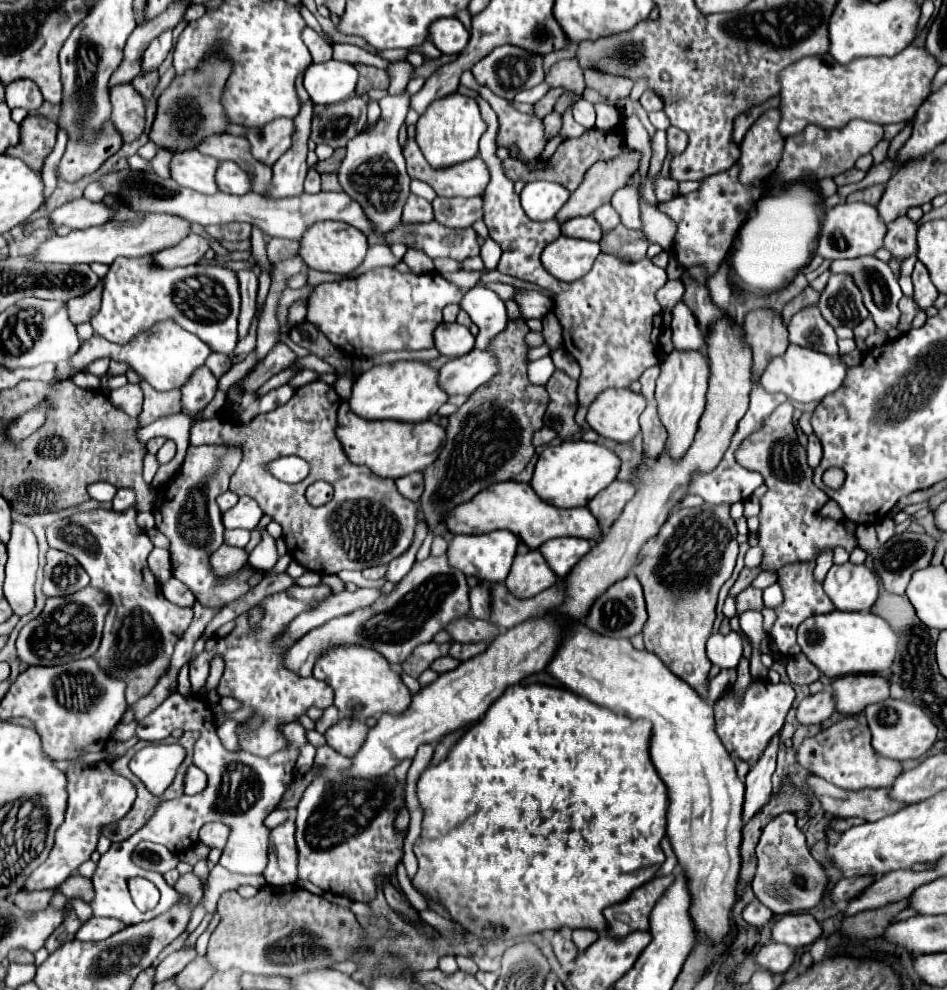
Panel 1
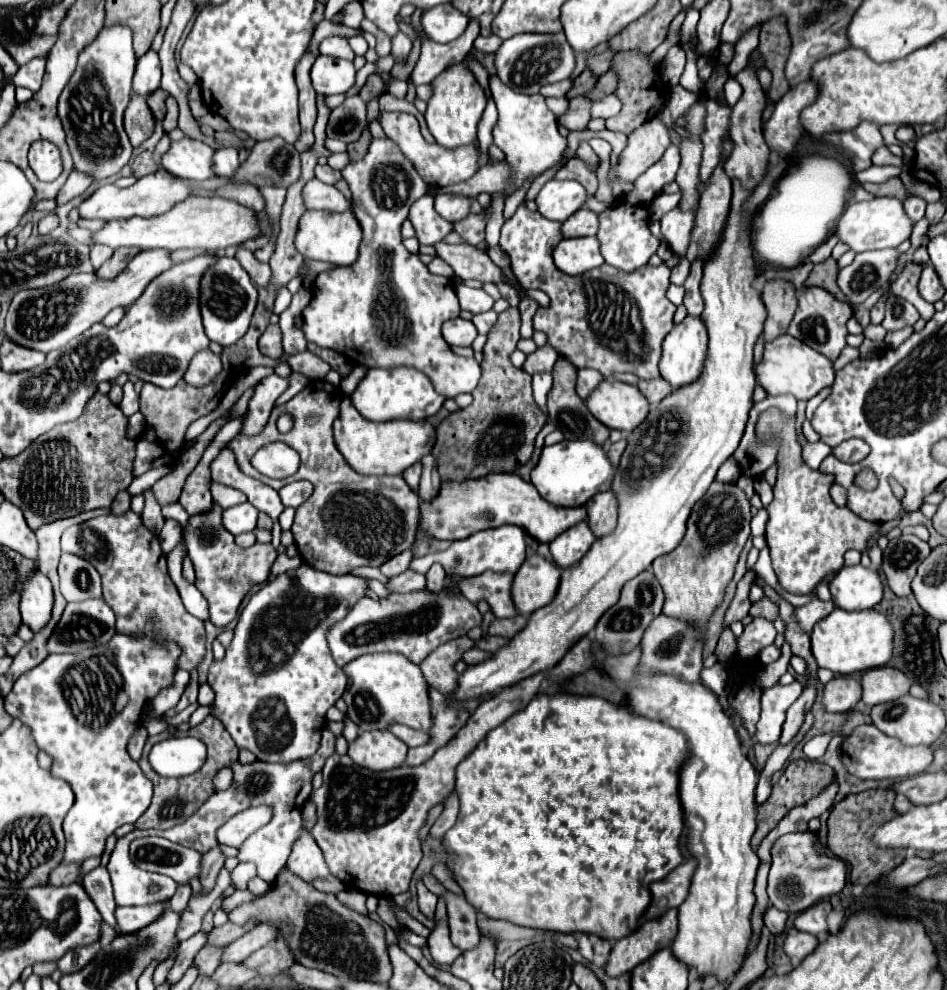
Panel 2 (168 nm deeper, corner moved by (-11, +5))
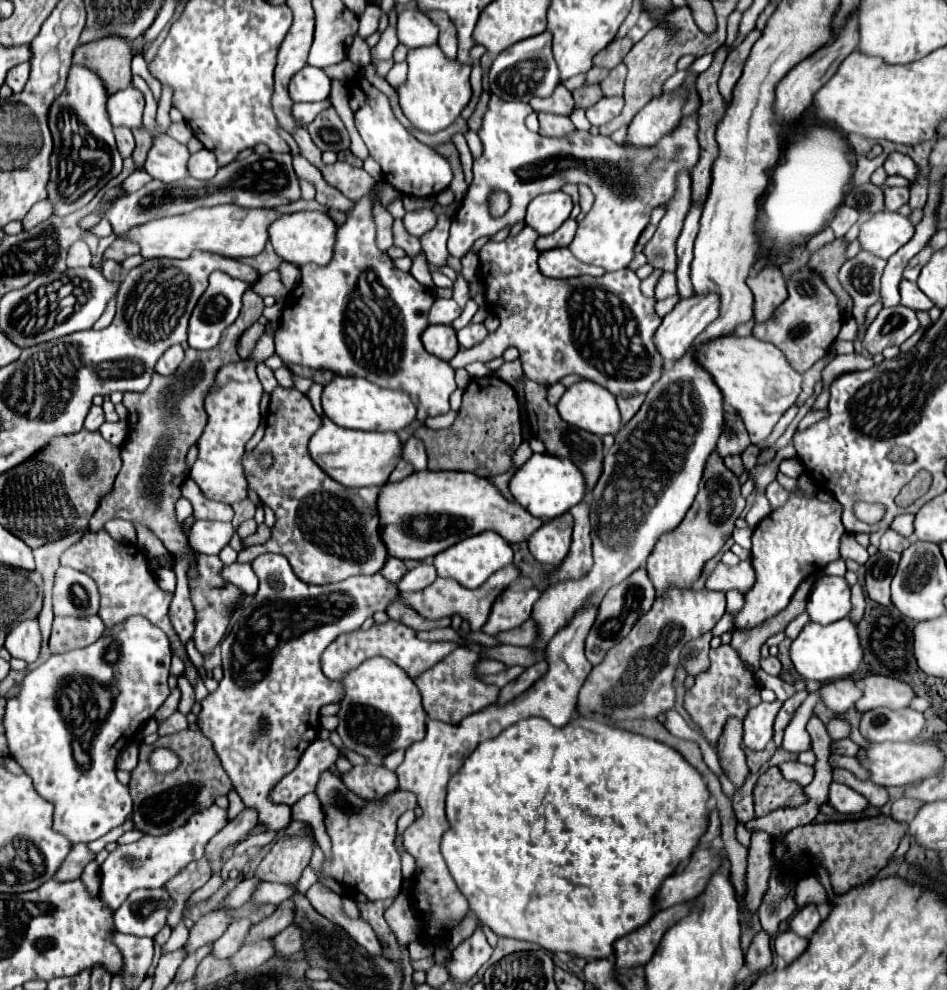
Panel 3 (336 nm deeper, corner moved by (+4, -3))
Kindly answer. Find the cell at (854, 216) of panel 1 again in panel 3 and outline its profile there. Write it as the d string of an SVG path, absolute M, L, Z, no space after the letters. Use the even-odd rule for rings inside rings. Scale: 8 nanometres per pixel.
M877 212L859 228L861 250L879 258L889 258L913 236L913 224L897 212Z

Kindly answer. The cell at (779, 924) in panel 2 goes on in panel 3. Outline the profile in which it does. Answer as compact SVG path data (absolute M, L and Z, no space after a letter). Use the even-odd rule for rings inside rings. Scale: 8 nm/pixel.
M765 930L757 932L751 946L749 946L749 952L745 954L745 960L749 962L751 970L753 972L759 972L763 968L767 968L773 960L773 954L771 954L771 936L767 936Z

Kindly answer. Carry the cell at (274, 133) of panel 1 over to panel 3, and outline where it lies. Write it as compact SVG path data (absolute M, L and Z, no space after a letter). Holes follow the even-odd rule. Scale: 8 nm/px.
M267 152L267 154L251 154L245 160L237 160L227 166L221 166L219 172L211 180L205 180L205 182L187 178L185 182L173 182L167 186L161 180L151 180L141 190L103 204L99 214L101 218L111 222L117 234L123 234L133 226L145 224L161 216L191 212L197 206L237 204L241 208L269 208L269 206L279 206L279 204L299 200L299 194L301 194L299 180L289 162L289 154Z

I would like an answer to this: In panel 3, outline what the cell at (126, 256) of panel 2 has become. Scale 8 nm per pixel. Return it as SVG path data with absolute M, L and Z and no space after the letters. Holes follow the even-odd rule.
M115 240L105 252L103 252L103 258L95 264L95 268L101 272L101 266L103 266L103 262L105 260L115 260L115 262L123 262L125 258L129 258L129 256L133 256L133 254L137 254L139 252L139 246L135 244L135 242L129 242L129 240Z

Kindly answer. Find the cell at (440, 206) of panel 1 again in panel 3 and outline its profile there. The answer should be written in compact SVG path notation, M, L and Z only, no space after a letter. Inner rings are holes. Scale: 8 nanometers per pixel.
M419 208L419 210L407 212L403 218L403 224L405 224L409 234L421 236L437 224L437 214L433 212L433 208Z

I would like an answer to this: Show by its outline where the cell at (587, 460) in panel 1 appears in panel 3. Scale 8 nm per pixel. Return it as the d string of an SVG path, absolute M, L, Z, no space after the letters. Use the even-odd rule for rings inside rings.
M533 454L511 478L509 490L513 498L533 516L551 520L561 514L565 514L571 506L579 504L585 496L587 484L583 472L569 460L569 458L557 458L551 454Z

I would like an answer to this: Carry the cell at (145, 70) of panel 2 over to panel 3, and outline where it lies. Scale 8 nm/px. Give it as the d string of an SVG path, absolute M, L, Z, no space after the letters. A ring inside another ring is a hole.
M129 84L129 88L115 92L107 102L109 120L113 126L125 126L125 128L137 128L141 126L145 96L143 92Z

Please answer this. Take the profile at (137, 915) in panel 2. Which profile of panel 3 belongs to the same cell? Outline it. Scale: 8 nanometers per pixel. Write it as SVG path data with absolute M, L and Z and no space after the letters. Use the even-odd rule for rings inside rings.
M165 888L135 890L113 914L113 926L121 934L153 938L165 924L173 900Z

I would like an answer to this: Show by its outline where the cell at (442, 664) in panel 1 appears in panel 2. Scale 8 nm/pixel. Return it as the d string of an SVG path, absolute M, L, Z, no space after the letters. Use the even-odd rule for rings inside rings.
M472 648L472 650L468 650L468 652L464 654L464 662L466 662L466 664L480 664L480 662L488 660L488 656L492 658L492 654L488 654L488 652L484 652L484 650L478 650L478 648Z

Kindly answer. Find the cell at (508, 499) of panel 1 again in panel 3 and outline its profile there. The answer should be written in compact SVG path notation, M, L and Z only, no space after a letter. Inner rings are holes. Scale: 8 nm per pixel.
M413 472L397 484L383 484L377 500L381 516L381 536L389 556L399 560L423 560L469 536L493 530L509 544L529 540L543 524L531 516L521 504L503 498L503 494L487 478L465 472Z

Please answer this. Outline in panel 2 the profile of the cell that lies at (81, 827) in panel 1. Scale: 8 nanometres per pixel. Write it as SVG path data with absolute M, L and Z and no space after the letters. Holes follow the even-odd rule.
M114 634L108 644L96 648L76 654L50 654L42 664L22 674L14 682L12 692L4 698L6 712L26 724L38 748L54 760L50 766L52 776L66 780L76 796L74 806L64 818L64 862L82 862L90 856L102 854L106 838L122 824L136 822L150 806L152 782L130 758L126 744L140 728L148 702L152 702L160 690L174 684L174 674L178 668L176 662L180 654L180 646L170 640L158 640L144 634Z

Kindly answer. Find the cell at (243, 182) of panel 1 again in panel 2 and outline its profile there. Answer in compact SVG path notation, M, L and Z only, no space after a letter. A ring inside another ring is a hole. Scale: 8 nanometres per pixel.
M218 148L214 152L212 170L218 176L232 176L232 172L236 172L238 166L240 166L240 160L238 160L238 150L236 148Z

